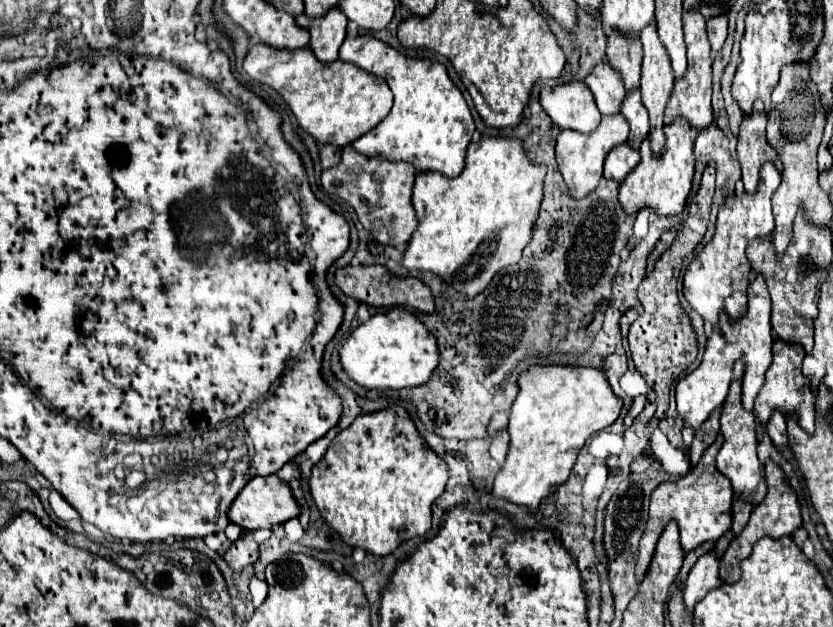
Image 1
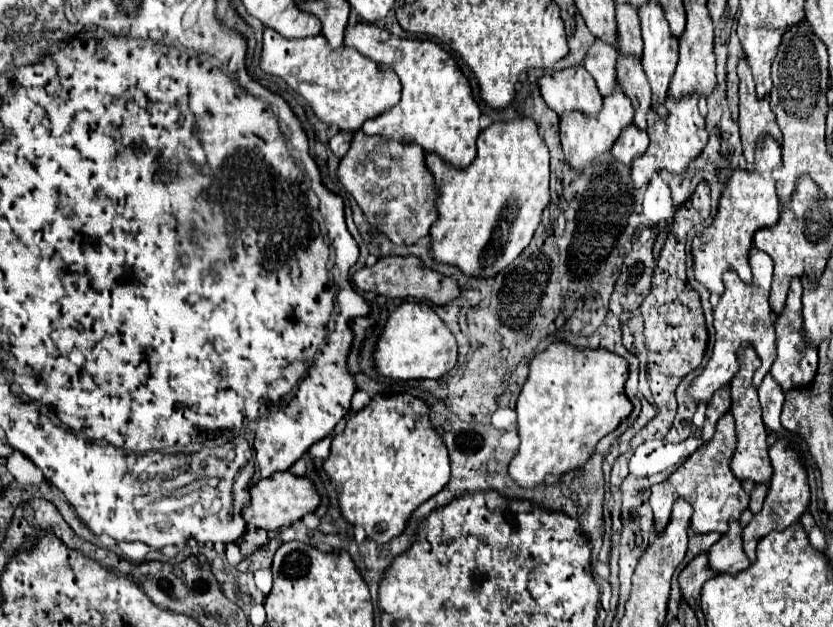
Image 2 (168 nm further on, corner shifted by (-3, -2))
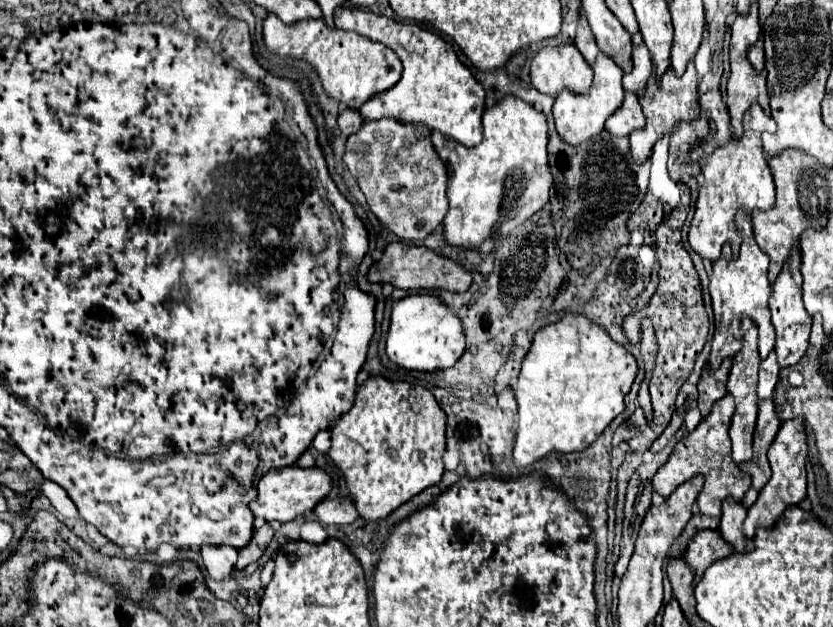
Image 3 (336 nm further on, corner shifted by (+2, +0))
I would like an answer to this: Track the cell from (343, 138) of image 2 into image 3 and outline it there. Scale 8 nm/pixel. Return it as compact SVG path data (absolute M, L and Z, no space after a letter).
M344 109L340 115L338 115L338 129L344 137L350 137L354 135L362 125L362 117L358 111L354 109Z

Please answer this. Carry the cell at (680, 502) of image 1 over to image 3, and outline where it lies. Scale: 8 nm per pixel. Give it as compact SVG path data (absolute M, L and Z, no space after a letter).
M730 395L716 401L710 415L704 417L704 421L674 447L668 463L662 465L662 469L658 469L658 473L652 481L656 493L660 493L664 499L668 499L668 495L678 485L682 485L690 477L702 475L704 477L704 489L700 491L700 495L696 499L698 511L702 515L720 517L720 507L722 507L722 501L726 497L734 497L734 501L742 501L744 493L750 489L750 475L740 471L740 467L730 457L730 445L732 443L728 437L728 427L730 427L732 413L734 413L734 401Z

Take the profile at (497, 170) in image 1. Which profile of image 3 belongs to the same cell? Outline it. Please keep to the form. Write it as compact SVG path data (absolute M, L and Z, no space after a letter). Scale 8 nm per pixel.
M508 95L500 103L496 103L492 109L484 113L484 131L482 131L482 143L464 149L460 145L452 145L452 141L444 141L440 133L432 133L432 145L440 159L448 165L448 213L442 221L444 225L444 239L452 247L462 247L470 251L480 251L482 255L490 255L498 251L506 237L524 221L528 221L538 209L542 209L548 203L548 193L552 187L552 173L548 169L548 155L546 155L546 143L548 143L548 125L546 117L536 111L532 105L524 103L518 97Z

